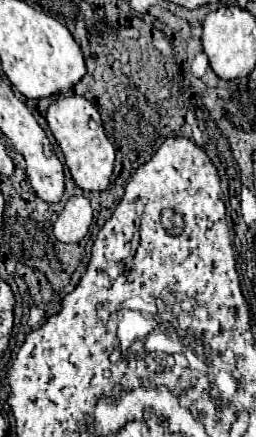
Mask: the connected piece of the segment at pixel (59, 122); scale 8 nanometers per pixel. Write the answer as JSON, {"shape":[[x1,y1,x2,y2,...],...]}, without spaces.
{"shape":[[59,97,49,109,47,109,47,123,51,127,51,133,55,141,59,143,65,163,73,175,73,181,83,191,105,191,109,187,109,179,113,173,115,163,115,147,105,135,101,117,97,109,85,101,83,97]]}

